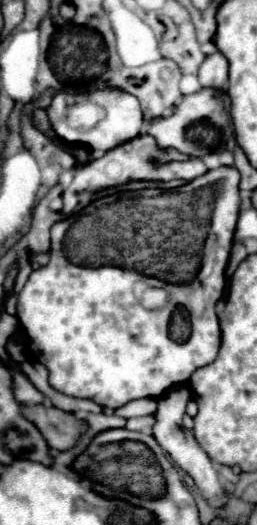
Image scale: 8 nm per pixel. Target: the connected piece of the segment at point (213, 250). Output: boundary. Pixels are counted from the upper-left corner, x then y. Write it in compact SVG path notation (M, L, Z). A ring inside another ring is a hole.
M220 167L180 187L180 191L184 193L200 187L210 187L216 199L216 205L212 211L212 226L204 245L201 263L204 267L189 283L171 284L154 277L140 275L136 271L112 267L112 265L98 268L73 265L64 257L62 251L63 239L68 230L66 227L69 224L66 223L67 221L60 221L52 227L50 261L48 265L34 269L24 289L18 293L16 317L20 319L20 325L32 347L32 351L28 353L30 359L42 363L48 369L50 373L48 381L56 391L70 397L92 399L98 405L108 409L118 409L134 399L162 397L168 389L188 383L190 375L198 367L210 365L216 359L218 347L220 347L220 325L216 317L216 303L222 299L222 293L226 287L224 269L230 256L236 221L238 221L238 207L240 207L238 181L240 181L240 175L236 173L234 167ZM178 306L185 307L192 317L196 317L196 323L192 323L192 335L184 343L172 341L168 333L172 312Z

